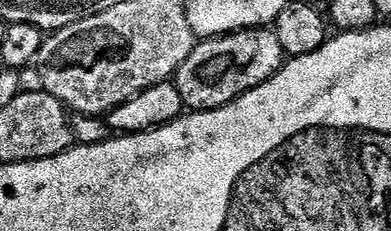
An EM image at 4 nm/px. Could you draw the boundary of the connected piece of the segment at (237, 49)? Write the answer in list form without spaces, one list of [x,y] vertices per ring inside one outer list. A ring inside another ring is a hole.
[[[253,27],[247,31],[201,38],[190,57],[186,57],[176,70],[174,82],[189,112],[216,111],[273,79],[285,62],[282,41],[278,41],[275,30]]]

